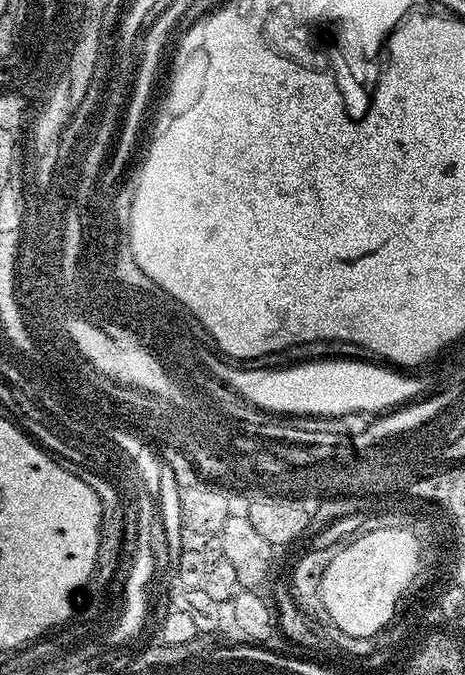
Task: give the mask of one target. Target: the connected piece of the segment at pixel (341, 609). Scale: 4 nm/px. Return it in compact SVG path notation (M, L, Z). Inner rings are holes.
M409 527L373 528L369 533L361 532L355 538L349 539L340 551L333 551L327 563L325 573L321 575L320 592L325 602L323 615L333 626L354 638L378 635L379 624L387 618L386 610L391 610L396 605L396 595L400 588L408 584L413 569L420 566L417 557L417 537Z

